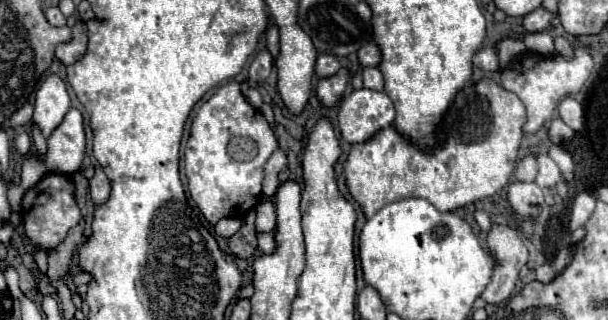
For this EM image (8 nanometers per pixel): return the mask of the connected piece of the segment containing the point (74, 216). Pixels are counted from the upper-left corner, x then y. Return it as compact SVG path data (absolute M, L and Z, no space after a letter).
M49 173L45 179L41 179L35 187L31 187L23 195L23 229L25 229L25 235L33 243L41 245L43 249L53 249L55 245L59 245L65 239L67 231L79 223L79 219L81 219L81 211L79 211L79 205L75 201L75 185L65 175Z

